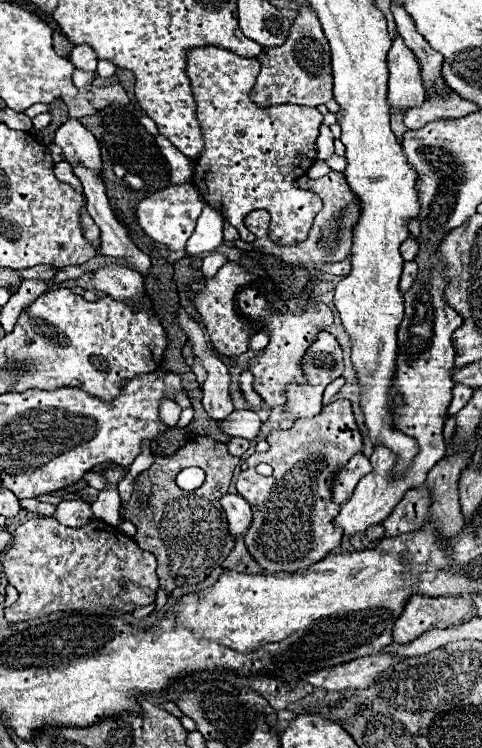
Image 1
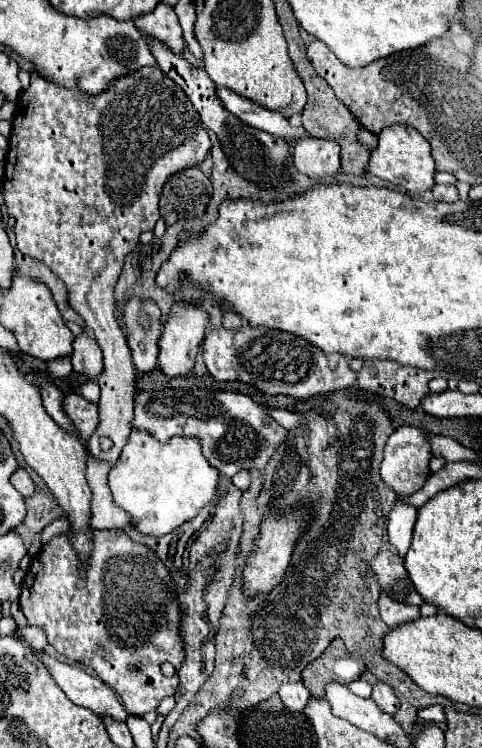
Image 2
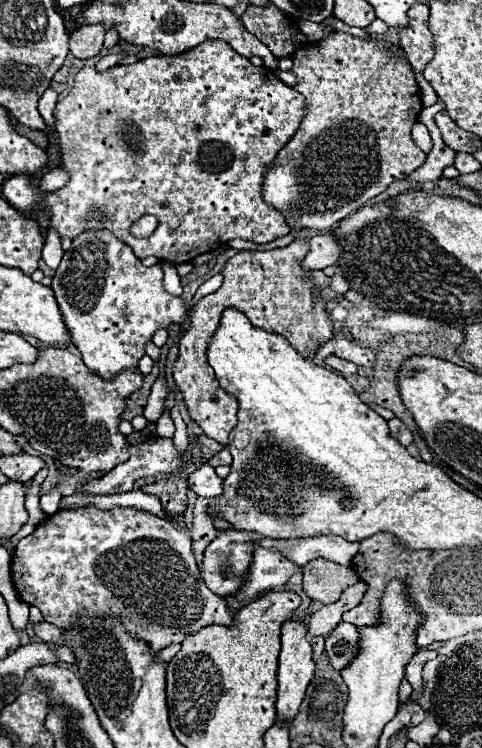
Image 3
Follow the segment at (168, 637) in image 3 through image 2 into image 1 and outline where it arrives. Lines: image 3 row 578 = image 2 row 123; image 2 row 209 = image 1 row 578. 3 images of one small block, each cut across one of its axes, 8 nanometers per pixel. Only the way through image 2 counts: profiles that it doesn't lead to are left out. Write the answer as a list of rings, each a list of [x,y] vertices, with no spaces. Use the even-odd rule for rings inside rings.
[[[32,518],[16,528],[14,542],[6,552],[2,566],[8,582],[20,592],[20,598],[6,608],[6,620],[12,624],[34,620],[52,612],[86,610],[92,606],[110,606],[114,610],[132,612],[152,604],[158,592],[156,556],[140,550],[130,536],[102,520],[90,520],[82,528],[66,528],[52,518]]]

